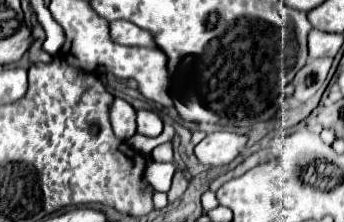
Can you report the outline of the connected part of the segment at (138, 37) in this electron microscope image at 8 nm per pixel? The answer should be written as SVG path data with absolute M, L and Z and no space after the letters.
M128 20L110 22L110 36L114 42L124 46L156 46L150 32L138 28Z

